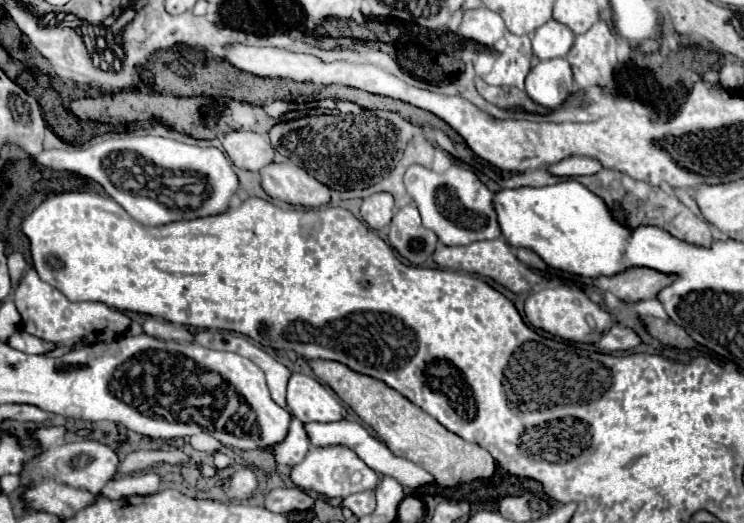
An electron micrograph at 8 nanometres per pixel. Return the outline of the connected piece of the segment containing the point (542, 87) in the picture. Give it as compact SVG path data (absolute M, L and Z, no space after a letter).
M566 59L540 61L526 77L526 93L546 109L560 107L572 93L572 67Z

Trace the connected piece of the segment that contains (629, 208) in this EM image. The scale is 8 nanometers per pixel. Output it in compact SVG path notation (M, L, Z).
M602 169L600 173L588 177L578 177L578 181L584 187L588 187L594 195L600 195L608 211L612 211L612 217L618 223L624 223L624 227L642 227L642 225L660 227L666 229L670 235L676 235L676 239L684 243L696 243L696 247L710 247L714 243L712 227L704 219L696 217L680 199L650 183L636 181L626 173L618 173L612 169Z

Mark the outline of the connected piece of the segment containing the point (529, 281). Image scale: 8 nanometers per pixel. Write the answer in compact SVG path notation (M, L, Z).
M501 230L498 239L480 239L480 241L474 241L470 245L464 245L464 247L438 245L438 249L434 251L434 261L444 269L474 273L474 275L480 275L480 277L494 279L496 283L510 289L512 293L524 293L524 291L528 291L530 287L534 287L542 281L542 277L538 273L534 273L528 265L524 265L516 259L512 247L502 235Z

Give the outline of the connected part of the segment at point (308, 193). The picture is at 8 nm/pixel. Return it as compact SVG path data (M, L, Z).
M270 163L260 169L264 191L290 205L324 207L330 203L330 191L318 179L312 179L302 167L294 163Z

